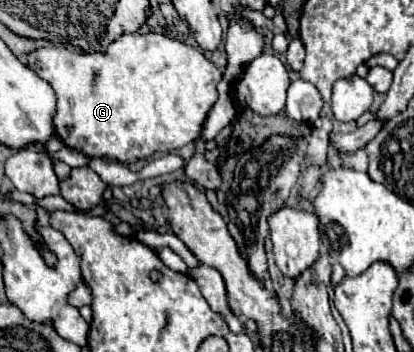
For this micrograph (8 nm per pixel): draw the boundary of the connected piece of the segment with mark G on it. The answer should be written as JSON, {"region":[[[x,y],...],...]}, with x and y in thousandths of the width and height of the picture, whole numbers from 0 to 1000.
{"region":[[[319,94],[275,116],[256,151],[174,151],[155,134],[101,134],[68,156],[68,190],[126,241],[140,315],[130,332],[135,384],[155,412],[208,435],[213,446],[256,446],[290,463],[319,463],[377,435],[415,435],[483,389],[502,315],[527,281],[522,241],[536,207],[483,139],[386,94]]]}

